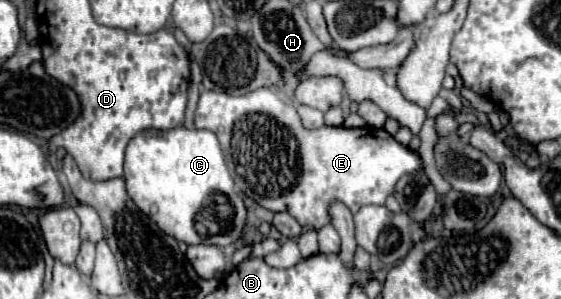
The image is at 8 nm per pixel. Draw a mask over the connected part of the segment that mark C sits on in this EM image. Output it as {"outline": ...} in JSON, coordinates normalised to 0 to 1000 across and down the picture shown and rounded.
{"outline":[[[255,435],[223,502],[223,622],[230,662],[294,783],[333,816],[408,823],[430,796],[440,702],[419,642],[390,468],[373,435]]]}

